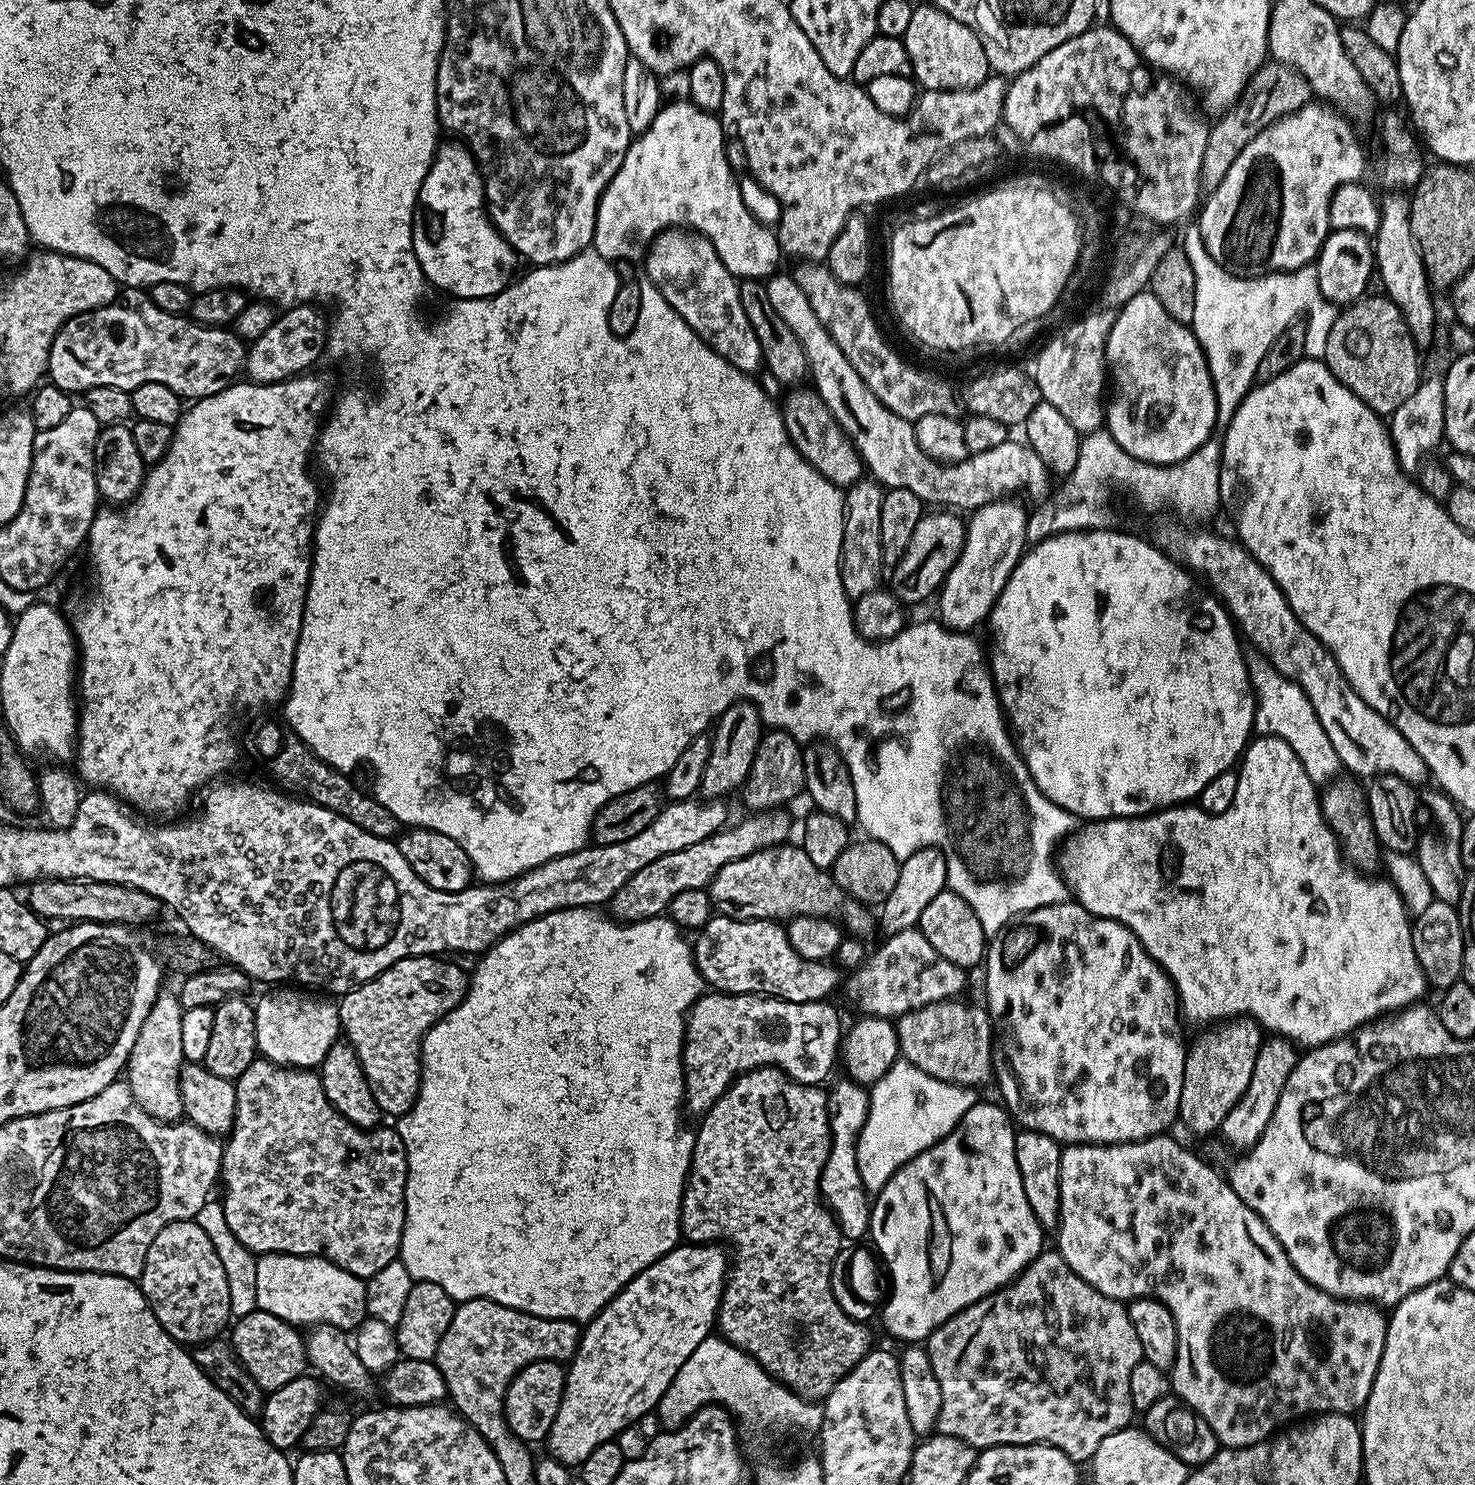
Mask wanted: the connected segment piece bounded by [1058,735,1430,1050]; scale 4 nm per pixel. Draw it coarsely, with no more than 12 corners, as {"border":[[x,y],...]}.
{"border":[[1257,735],[1230,810],[1093,820],[1075,903],[1183,1019],[1307,1050],[1425,999],[1391,880]]}

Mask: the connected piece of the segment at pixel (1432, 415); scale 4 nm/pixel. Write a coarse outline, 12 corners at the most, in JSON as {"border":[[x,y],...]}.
{"border":[[1426,356],[1418,390],[1391,414],[1396,461],[1419,469],[1444,435],[1449,357]]}

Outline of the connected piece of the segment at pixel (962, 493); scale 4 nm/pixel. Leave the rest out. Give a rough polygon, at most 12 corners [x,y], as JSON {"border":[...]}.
{"border":[[795,275],[766,294],[806,354],[814,391],[885,489],[975,510],[1049,495],[1016,438],[941,464],[913,421],[874,398]]}

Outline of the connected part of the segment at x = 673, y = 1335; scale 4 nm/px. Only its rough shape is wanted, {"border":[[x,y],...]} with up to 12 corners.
{"border":[[681,1243],[594,1319],[547,1455],[578,1466],[713,1335],[729,1253]]}

